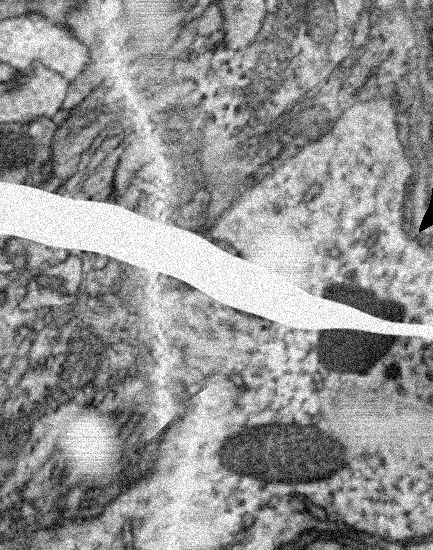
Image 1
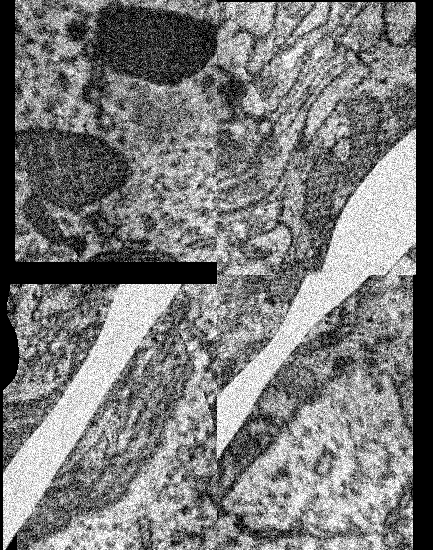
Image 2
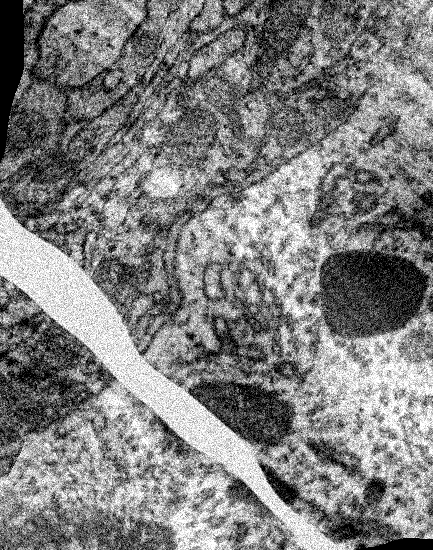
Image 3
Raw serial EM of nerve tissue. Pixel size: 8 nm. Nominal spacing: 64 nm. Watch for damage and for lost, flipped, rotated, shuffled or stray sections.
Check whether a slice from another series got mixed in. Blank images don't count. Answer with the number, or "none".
none

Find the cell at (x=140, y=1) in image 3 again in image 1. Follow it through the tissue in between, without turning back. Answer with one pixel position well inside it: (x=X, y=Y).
(x=17, y=42)

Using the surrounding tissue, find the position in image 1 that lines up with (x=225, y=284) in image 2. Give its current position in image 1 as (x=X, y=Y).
(x=280, y=28)

